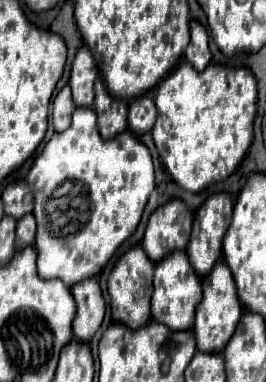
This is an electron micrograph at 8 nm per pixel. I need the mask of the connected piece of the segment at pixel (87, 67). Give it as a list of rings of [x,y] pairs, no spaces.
[[[81,47],[77,51],[77,57],[71,67],[71,77],[69,77],[69,87],[73,91],[75,107],[93,105],[95,79],[97,79],[97,65],[93,61],[93,55],[91,55],[91,51],[87,51],[87,47]]]

